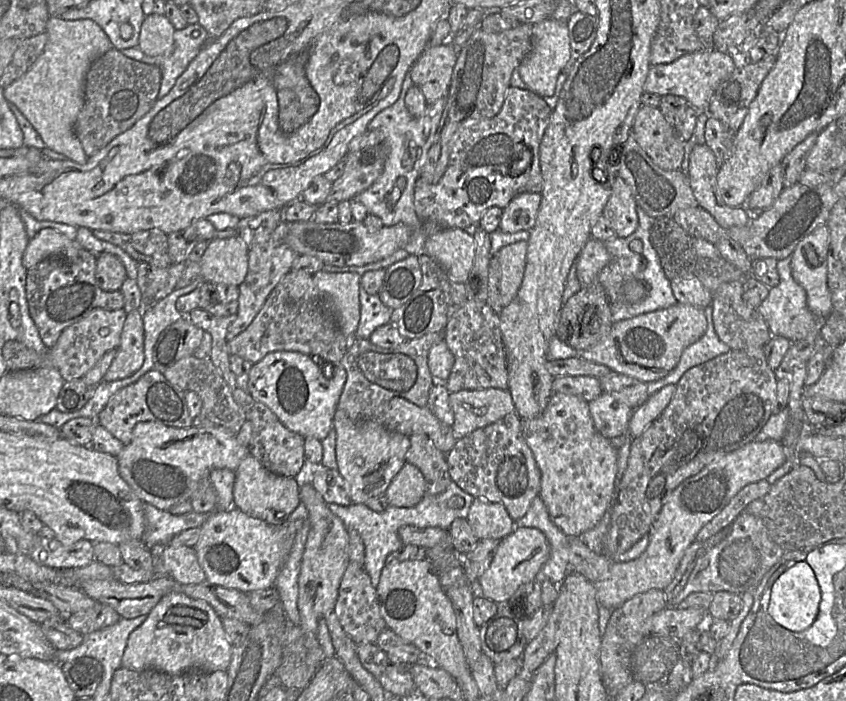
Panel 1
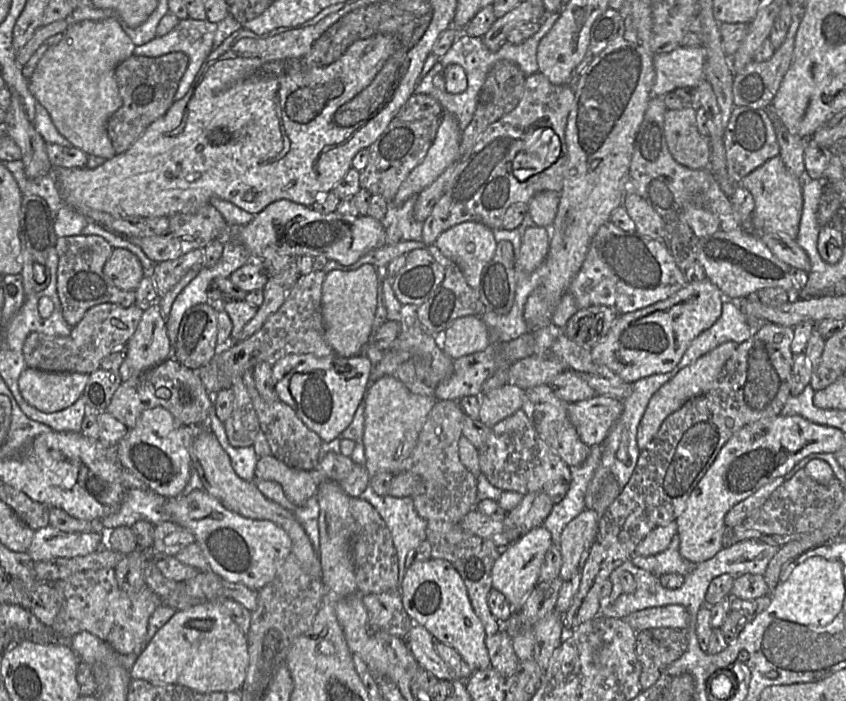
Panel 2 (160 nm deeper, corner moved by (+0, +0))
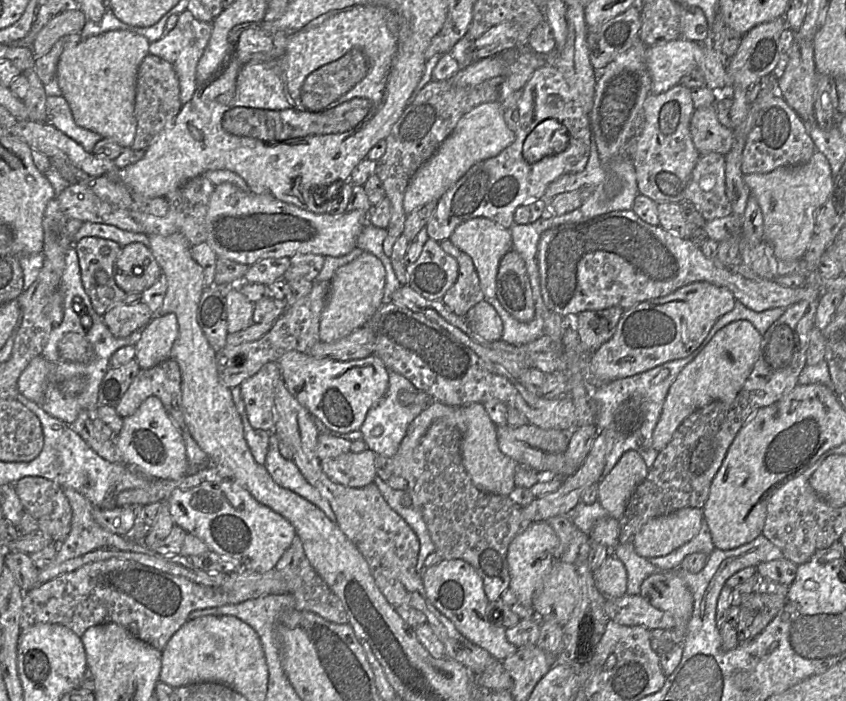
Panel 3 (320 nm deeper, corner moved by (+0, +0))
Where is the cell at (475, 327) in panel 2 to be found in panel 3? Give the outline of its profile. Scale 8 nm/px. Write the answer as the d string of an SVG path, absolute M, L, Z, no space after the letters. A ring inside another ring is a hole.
M483 299L470 308L464 318L472 335L486 342L494 342L501 338L503 323L495 308Z

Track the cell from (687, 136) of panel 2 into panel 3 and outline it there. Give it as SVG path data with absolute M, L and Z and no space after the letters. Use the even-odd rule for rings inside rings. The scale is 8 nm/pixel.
M714 105L695 109L690 121L690 134L700 155L710 152L725 155L735 141L733 130L719 122Z

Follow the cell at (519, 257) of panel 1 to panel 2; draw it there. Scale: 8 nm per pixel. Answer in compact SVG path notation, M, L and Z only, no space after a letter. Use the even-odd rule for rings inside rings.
M534 224L524 231L519 251L515 256L516 270L530 274L544 262L549 249L550 235L550 228Z

